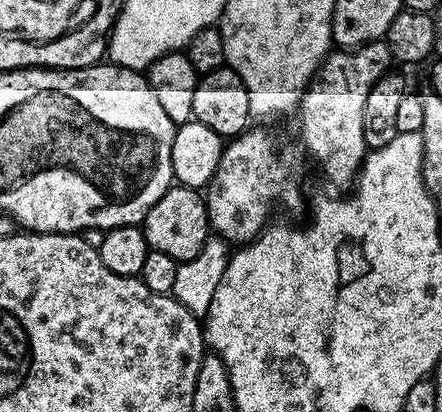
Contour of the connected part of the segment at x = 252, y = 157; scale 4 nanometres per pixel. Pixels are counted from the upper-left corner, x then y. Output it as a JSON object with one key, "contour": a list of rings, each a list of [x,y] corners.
{"contour":[[[250,127],[245,133],[239,133],[223,148],[220,167],[212,175],[209,185],[204,190],[206,210],[211,230],[225,242],[234,247],[250,244],[266,228],[277,205],[286,209],[298,209],[302,205],[302,185],[298,182],[298,169],[294,165],[285,165],[278,154],[278,145],[266,127]]]}

